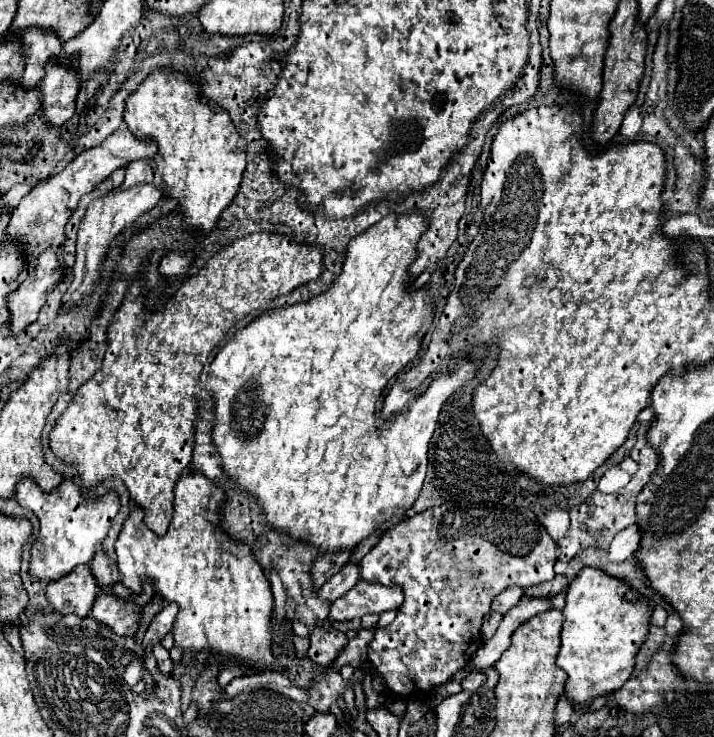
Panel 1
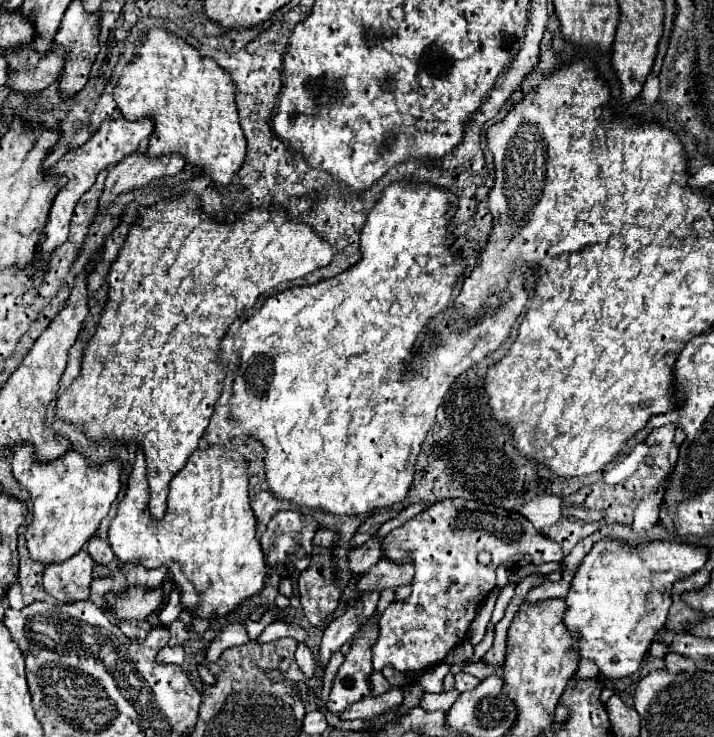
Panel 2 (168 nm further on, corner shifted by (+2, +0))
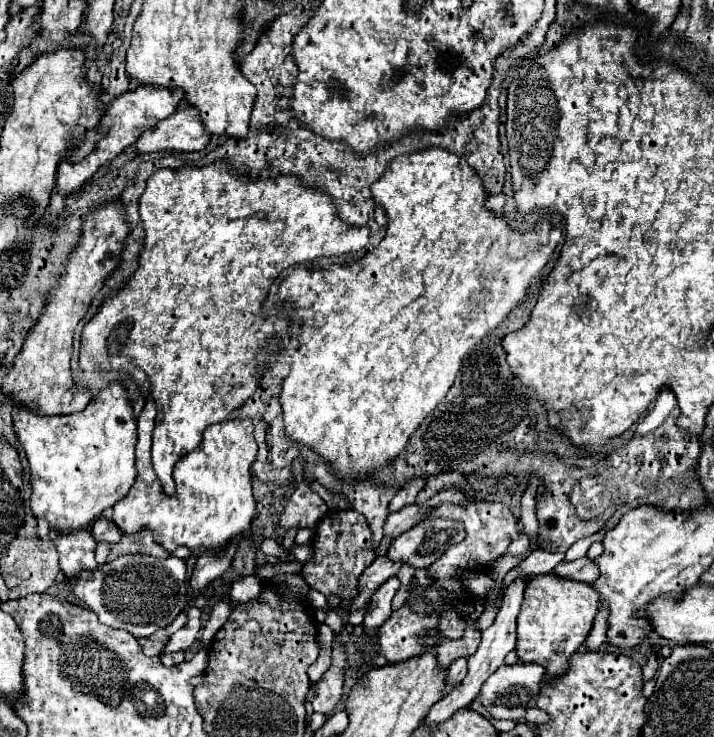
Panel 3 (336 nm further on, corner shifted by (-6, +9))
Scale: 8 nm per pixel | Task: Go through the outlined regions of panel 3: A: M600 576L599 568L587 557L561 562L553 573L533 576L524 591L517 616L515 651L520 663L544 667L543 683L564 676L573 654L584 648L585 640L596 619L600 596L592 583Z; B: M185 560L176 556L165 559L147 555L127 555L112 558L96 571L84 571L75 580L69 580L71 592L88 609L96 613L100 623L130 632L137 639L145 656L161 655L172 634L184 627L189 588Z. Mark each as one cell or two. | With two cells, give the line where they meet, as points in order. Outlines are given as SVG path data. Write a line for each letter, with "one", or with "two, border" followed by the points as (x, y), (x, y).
A: two, border (552, 573), (575, 581), (586, 581), (591, 585)
B: two, border (184, 611), (170, 623), (156, 629), (150, 635), (136, 638)

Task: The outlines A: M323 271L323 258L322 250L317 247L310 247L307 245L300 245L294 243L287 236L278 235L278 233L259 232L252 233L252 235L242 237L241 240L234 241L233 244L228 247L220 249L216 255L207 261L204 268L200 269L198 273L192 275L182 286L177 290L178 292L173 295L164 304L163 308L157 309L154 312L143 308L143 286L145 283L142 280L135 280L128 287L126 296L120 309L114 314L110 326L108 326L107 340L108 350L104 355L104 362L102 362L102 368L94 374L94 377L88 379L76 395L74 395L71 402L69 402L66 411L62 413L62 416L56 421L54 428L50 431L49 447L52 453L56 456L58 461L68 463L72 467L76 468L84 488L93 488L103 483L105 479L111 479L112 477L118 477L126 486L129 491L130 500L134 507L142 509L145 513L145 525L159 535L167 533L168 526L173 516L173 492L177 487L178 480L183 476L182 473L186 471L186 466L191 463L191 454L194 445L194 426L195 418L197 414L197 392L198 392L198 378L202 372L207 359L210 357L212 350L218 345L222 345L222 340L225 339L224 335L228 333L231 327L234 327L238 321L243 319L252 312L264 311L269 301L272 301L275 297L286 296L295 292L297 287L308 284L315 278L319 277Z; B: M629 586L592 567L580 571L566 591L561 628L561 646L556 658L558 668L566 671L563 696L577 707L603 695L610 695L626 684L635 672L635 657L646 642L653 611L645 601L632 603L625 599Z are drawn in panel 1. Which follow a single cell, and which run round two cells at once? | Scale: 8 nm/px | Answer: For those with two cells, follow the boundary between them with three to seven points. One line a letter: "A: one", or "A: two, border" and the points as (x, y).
A: one
B: one

